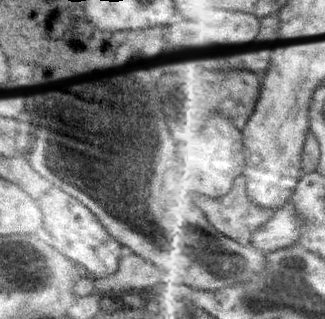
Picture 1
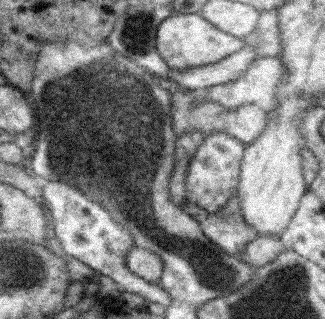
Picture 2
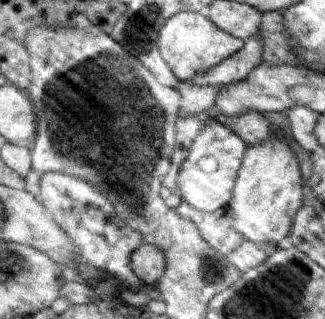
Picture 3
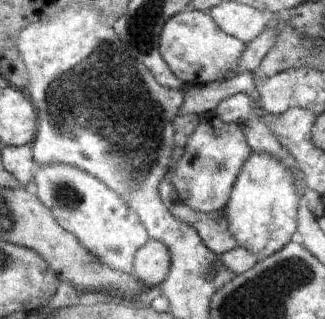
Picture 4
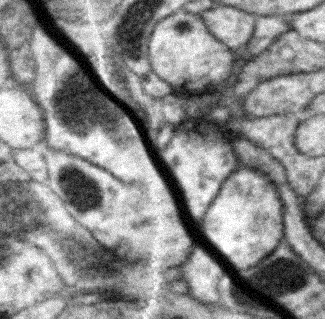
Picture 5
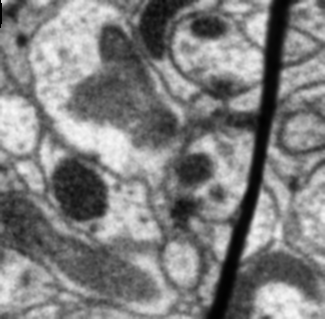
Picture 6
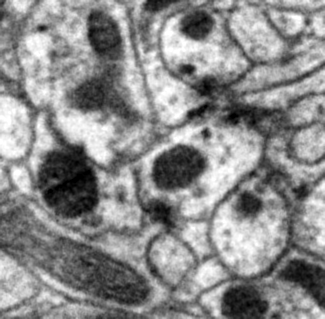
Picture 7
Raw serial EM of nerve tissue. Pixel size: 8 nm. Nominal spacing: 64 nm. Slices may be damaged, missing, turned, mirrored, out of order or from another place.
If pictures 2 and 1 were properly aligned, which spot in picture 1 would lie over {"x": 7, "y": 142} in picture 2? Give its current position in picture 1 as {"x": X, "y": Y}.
{"x": 3, "y": 134}

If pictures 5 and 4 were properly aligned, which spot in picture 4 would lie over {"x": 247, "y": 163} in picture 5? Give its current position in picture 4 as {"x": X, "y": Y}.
{"x": 262, "y": 157}

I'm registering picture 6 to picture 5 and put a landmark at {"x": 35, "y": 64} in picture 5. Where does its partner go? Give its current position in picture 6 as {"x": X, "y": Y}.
{"x": 32, "y": 71}

